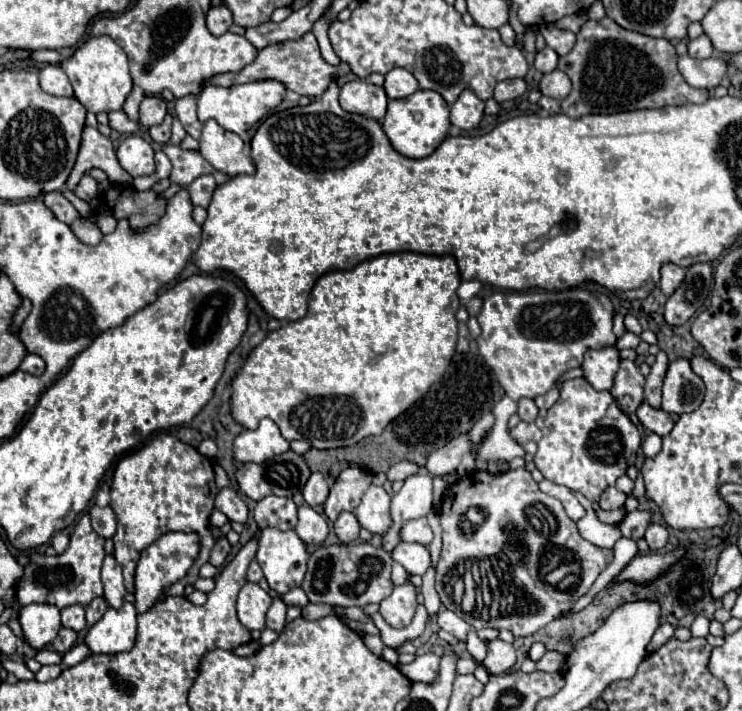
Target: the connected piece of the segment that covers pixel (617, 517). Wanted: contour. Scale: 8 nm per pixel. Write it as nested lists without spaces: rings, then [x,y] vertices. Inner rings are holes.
[[[598,509],[596,515],[598,515],[600,521],[616,525],[616,523],[620,523],[620,521],[624,519],[624,509],[616,509],[616,511],[604,511],[604,509]]]

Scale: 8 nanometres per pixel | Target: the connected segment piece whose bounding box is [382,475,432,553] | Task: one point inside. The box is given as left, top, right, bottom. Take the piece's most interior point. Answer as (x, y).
(414, 500)

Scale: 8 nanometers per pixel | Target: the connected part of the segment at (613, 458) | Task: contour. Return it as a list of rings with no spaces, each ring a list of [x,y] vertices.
[[[586,379],[564,381],[558,401],[548,409],[542,433],[544,433],[544,437],[538,441],[538,451],[534,455],[536,467],[542,471],[542,475],[546,479],[550,479],[558,485],[564,485],[568,489],[580,491],[590,501],[598,501],[602,491],[606,487],[614,485],[616,479],[620,475],[624,475],[630,465],[634,465],[636,453],[638,453],[638,447],[642,441],[638,427],[628,419],[628,415],[624,415],[618,409],[610,391],[594,391]]]

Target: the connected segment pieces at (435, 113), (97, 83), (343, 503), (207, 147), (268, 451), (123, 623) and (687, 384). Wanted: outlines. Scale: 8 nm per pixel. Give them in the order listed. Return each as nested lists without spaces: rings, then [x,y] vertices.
[[[418,89],[410,97],[388,101],[388,113],[382,121],[382,127],[386,127],[386,135],[398,153],[402,153],[404,157],[422,159],[434,153],[434,149],[446,139],[450,129],[448,115],[450,115],[450,107],[438,91]]]
[[[90,37],[74,51],[74,55],[68,61],[62,63],[62,69],[74,87],[76,99],[90,113],[120,111],[126,97],[132,91],[132,79],[128,73],[128,57],[110,37]]]
[[[348,467],[344,469],[336,483],[330,489],[328,499],[324,501],[324,515],[330,521],[336,521],[336,517],[342,511],[354,511],[360,505],[360,499],[364,491],[372,483],[372,473],[360,467]]]
[[[214,119],[204,123],[200,137],[200,155],[218,171],[236,175],[254,175],[254,163],[244,155],[244,141],[240,135],[226,131]]]
[[[262,419],[258,429],[242,431],[234,439],[234,459],[240,463],[264,463],[284,451],[288,451],[288,441],[280,435],[274,421]]]
[[[124,603],[120,611],[108,609],[104,617],[90,627],[86,645],[92,653],[122,653],[130,651],[136,641],[136,607]]]
[[[676,359],[670,363],[664,387],[662,387],[662,409],[668,413],[690,413],[700,407],[704,399],[704,383],[690,369],[688,359]]]

